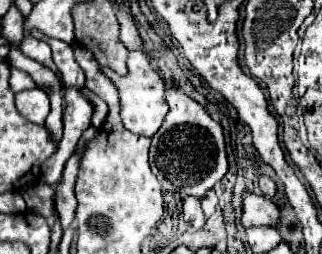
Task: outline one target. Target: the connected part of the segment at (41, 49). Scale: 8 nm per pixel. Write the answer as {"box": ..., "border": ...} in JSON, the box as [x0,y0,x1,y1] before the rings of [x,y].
{"box":[21,37,64,89],"border":[[[25,37],[25,39],[23,39],[23,45],[21,45],[21,51],[23,51],[27,57],[31,57],[31,59],[43,63],[45,67],[49,67],[49,69],[57,75],[61,88],[64,89],[61,75],[55,66],[53,59],[51,59],[51,49],[47,47],[47,43],[37,41],[37,39],[31,39],[31,37]]]}

